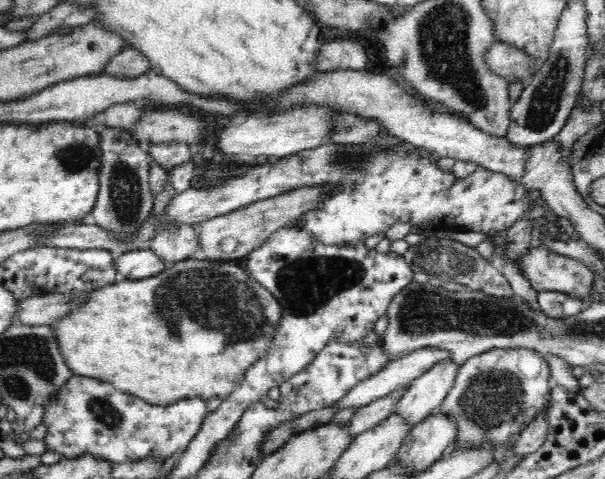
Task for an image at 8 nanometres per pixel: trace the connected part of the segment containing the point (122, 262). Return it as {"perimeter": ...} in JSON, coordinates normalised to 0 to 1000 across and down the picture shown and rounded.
{"perimeter":[[[246,514],[205,526],[190,539],[192,566],[207,576],[208,585],[236,585],[258,576],[269,562],[269,545],[256,532]]]}

